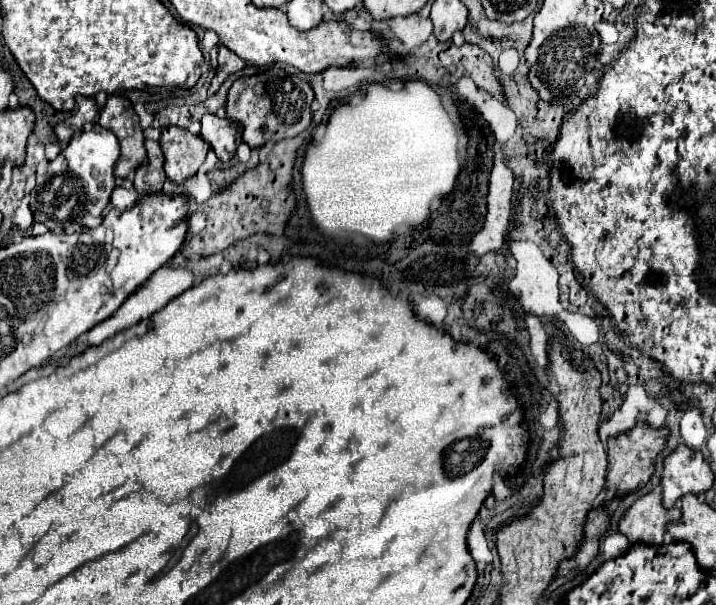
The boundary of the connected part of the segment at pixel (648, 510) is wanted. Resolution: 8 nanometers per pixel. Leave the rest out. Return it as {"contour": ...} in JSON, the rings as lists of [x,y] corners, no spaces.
{"contour":[[[649,492],[635,500],[631,508],[619,520],[619,532],[625,534],[631,542],[643,544],[661,544],[665,534],[665,524],[679,518],[679,508],[663,508],[661,494]]]}

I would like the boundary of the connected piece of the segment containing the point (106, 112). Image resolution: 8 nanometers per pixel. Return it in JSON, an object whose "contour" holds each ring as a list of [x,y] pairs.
{"contour":[[[111,94],[101,110],[99,124],[117,136],[121,156],[115,166],[115,176],[127,178],[135,168],[141,166],[141,162],[145,162],[145,138],[139,116],[135,114],[131,102],[125,96]]]}

